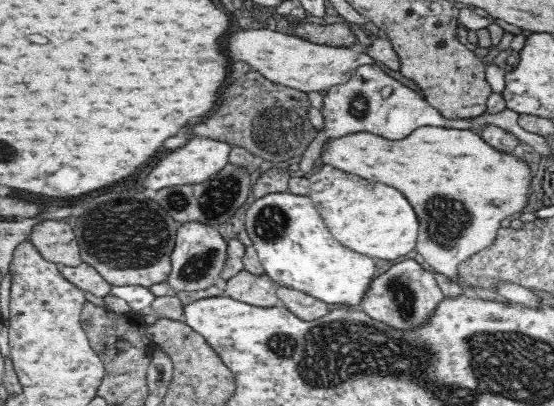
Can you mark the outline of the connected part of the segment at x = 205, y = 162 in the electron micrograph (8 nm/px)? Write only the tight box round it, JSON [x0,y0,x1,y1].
[141,137,230,191]

